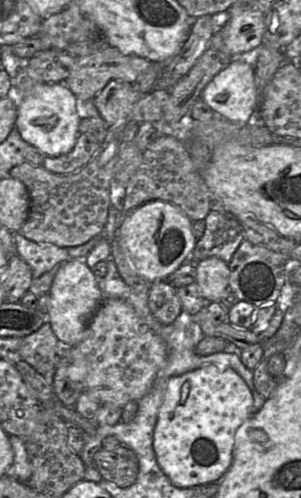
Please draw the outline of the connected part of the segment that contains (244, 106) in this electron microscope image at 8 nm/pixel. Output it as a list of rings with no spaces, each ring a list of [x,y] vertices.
[[[236,59],[203,89],[201,99],[229,121],[246,124],[258,111],[254,63]]]

